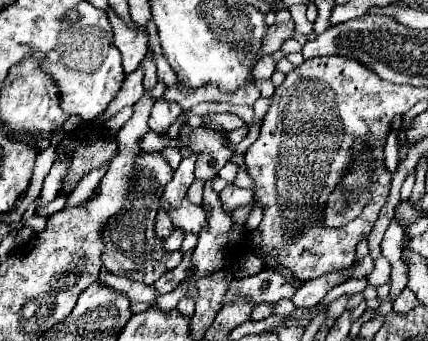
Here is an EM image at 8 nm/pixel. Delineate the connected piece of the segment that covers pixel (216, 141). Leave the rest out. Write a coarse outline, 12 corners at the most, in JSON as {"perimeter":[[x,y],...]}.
{"perimeter":[[185,126],[179,140],[201,154],[199,180],[229,162],[249,126],[213,132]]}

